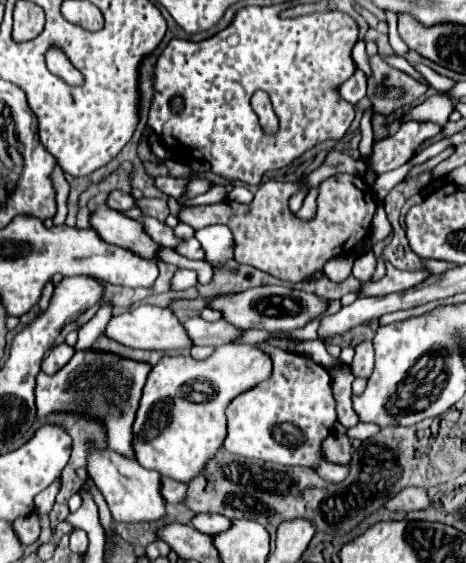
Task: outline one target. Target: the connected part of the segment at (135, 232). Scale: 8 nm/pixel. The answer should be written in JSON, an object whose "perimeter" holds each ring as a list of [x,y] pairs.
{"perimeter":[[[98,205],[92,215],[90,215],[90,227],[96,229],[96,233],[100,235],[100,239],[124,247],[124,249],[132,249],[134,253],[142,255],[142,257],[156,257],[156,249],[160,247],[158,243],[154,243],[140,221],[134,221],[126,215],[122,215],[120,211],[110,209],[108,205]]]}

